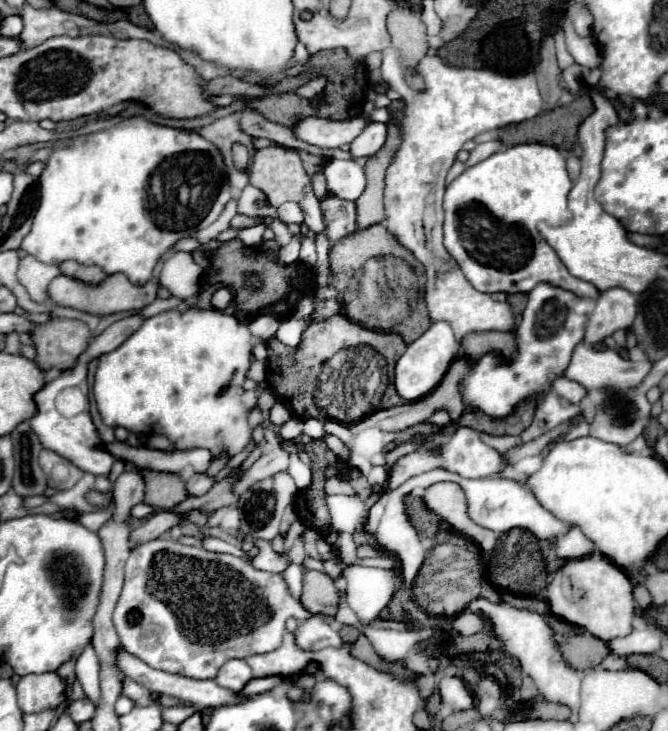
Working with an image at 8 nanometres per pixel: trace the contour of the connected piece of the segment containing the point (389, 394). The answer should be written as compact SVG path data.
M390 383L388 389L386 389L386 393L384 393L384 397L382 397L380 407L382 407L382 409L390 409L390 407L396 407L396 405L404 405L404 403L406 403L406 401L404 401L402 397L398 397L394 385Z

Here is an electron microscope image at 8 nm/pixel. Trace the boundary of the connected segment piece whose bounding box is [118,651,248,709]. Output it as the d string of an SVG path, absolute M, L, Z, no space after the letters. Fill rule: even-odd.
M118 651L118 667L122 667L122 673L134 681L138 681L140 685L148 687L152 693L156 695L172 695L172 697L178 697L178 699L186 699L190 701L192 705L204 709L204 707L224 707L224 705L234 705L234 703L242 703L246 701L248 697L244 695L238 695L236 691L230 691L230 689L224 689L224 687L218 687L216 681L212 679L206 679L206 681L198 681L198 679L190 679L190 677L182 677L182 675L174 675L174 673L166 673L166 671L158 671L158 669L152 669L148 667L146 663L142 663L138 657L130 655L128 651Z

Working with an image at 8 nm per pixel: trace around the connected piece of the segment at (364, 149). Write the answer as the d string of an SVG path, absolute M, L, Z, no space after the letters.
M368 123L366 131L362 131L362 135L358 135L358 139L350 143L350 155L354 159L374 155L384 145L386 133L388 129L384 123Z

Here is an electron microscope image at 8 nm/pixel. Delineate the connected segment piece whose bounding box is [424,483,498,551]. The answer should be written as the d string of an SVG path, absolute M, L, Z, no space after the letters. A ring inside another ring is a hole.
M434 483L424 493L426 507L442 521L452 525L458 533L474 539L482 551L492 551L496 545L496 533L476 525L466 513L464 491L456 483Z

